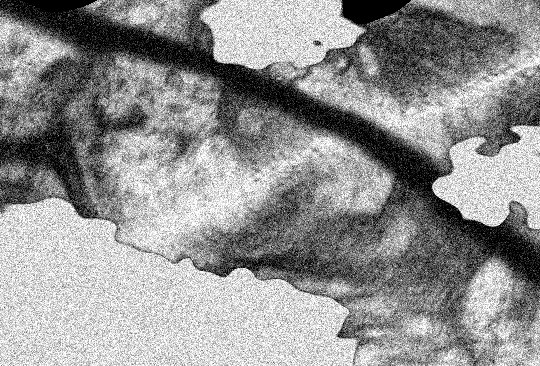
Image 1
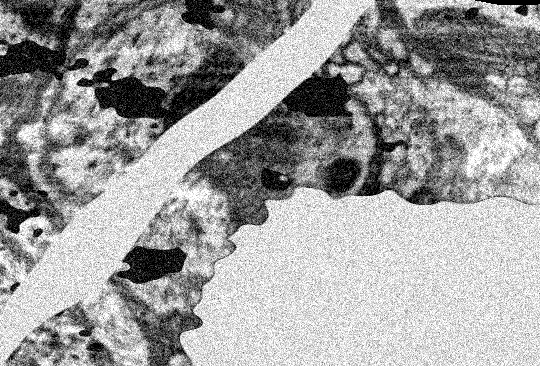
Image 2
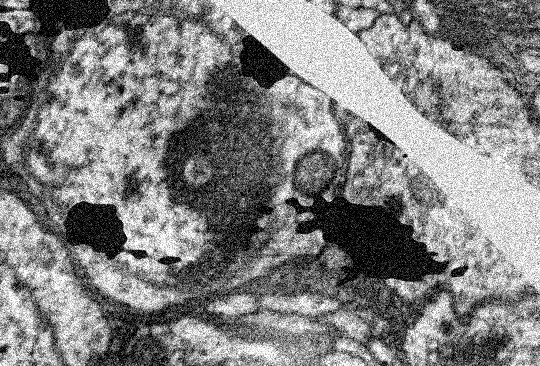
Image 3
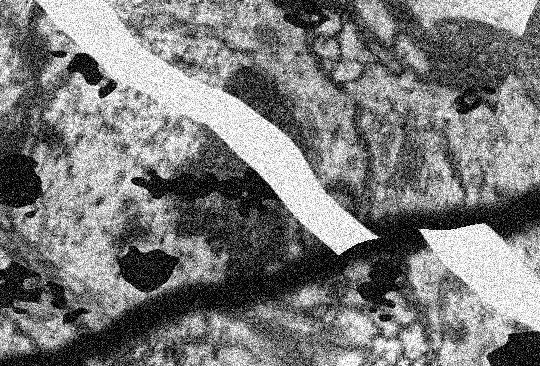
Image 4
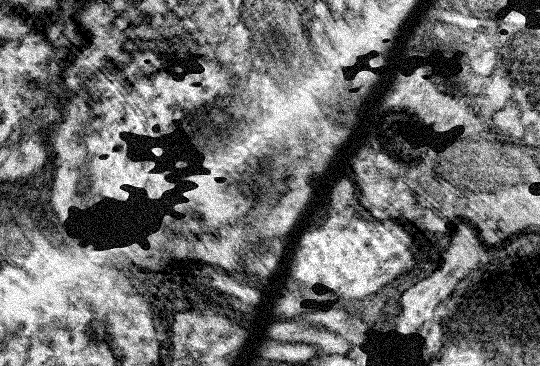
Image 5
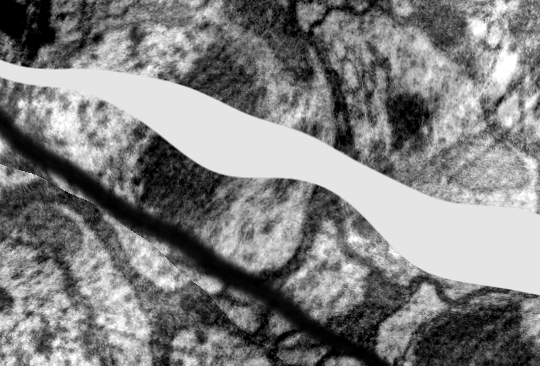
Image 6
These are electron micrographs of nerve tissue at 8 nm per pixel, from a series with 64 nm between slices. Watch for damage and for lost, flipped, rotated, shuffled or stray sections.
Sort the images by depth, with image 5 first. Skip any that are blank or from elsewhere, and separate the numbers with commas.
5, 6, 2, 1, 3, 4

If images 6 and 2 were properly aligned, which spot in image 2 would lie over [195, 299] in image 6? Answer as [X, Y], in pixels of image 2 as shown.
[189, 324]

